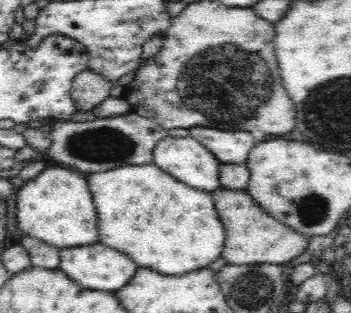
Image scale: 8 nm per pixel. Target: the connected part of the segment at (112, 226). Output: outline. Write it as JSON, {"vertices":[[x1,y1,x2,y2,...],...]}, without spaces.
{"vertices":[[153,162,92,173,88,187,98,211,100,243,124,251,138,267,180,275,206,267,220,255,224,227,218,221,212,195,176,181]]}

